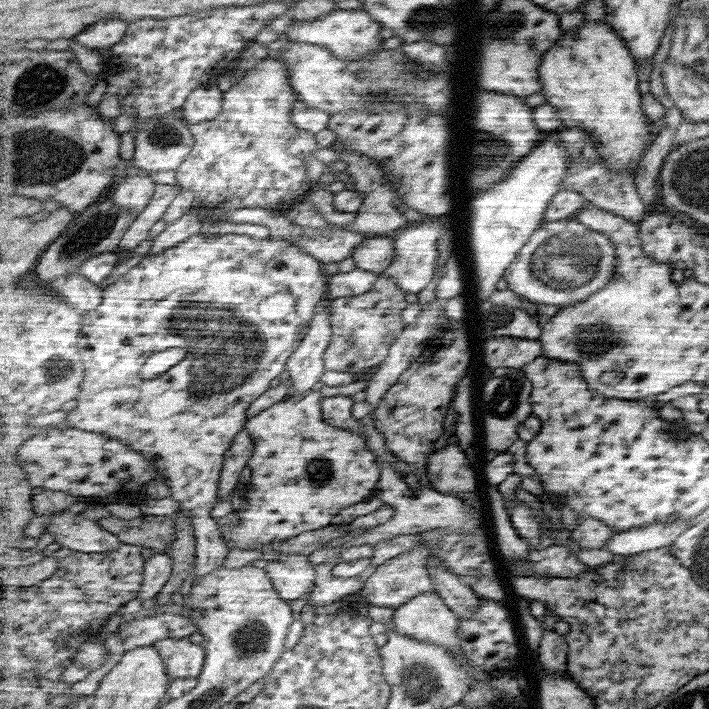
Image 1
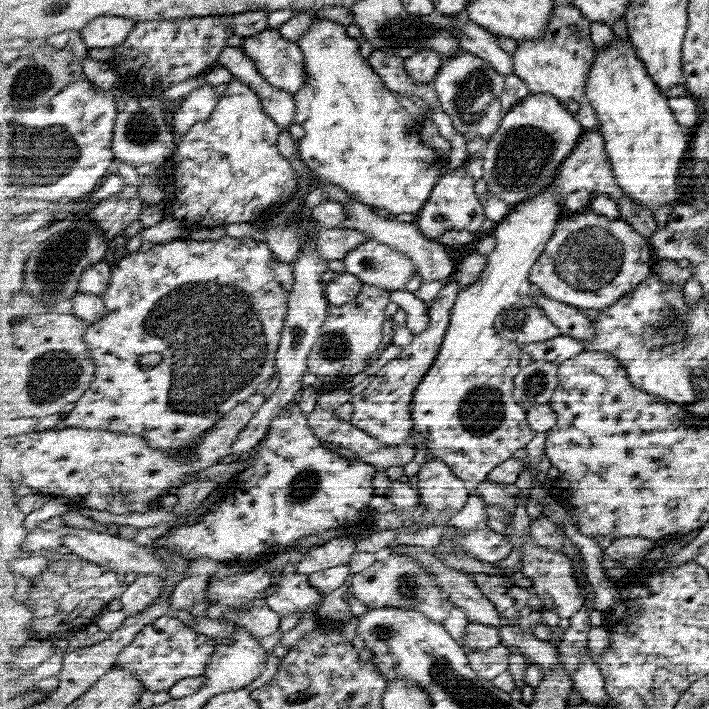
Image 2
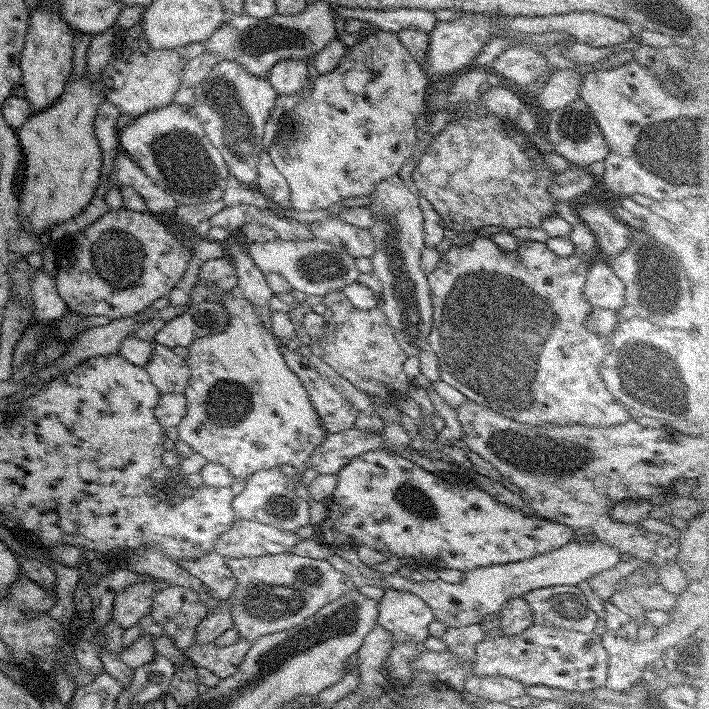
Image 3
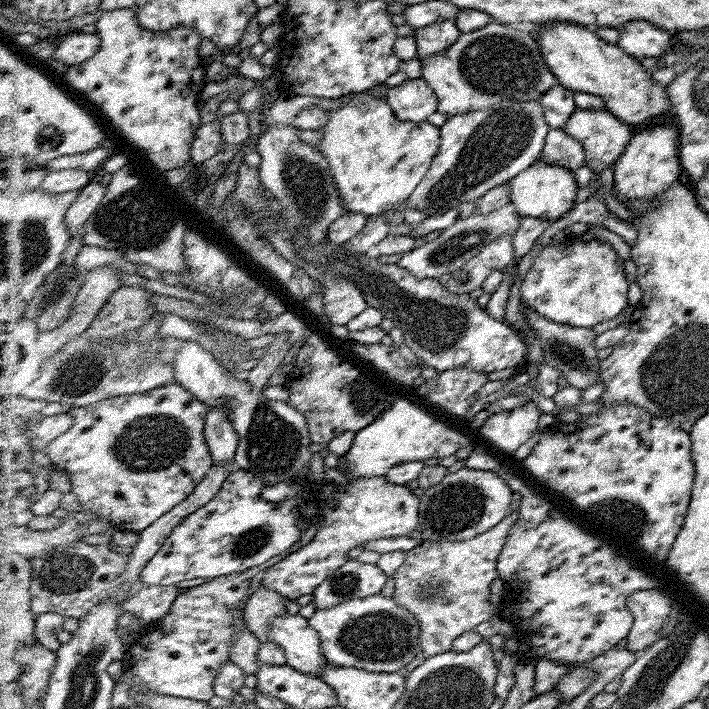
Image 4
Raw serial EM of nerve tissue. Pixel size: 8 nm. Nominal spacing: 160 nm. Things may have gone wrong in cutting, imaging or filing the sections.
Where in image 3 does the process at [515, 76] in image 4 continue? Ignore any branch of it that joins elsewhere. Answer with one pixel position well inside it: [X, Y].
[257, 44]

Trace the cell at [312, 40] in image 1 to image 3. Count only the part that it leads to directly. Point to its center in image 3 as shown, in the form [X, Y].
[357, 127]

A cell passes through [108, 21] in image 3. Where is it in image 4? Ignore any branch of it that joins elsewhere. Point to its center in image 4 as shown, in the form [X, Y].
[641, 39]

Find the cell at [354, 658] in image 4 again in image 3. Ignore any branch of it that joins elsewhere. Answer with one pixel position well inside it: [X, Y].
[405, 615]

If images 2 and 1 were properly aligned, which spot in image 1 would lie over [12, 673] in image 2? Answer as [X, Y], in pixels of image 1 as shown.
[21, 672]

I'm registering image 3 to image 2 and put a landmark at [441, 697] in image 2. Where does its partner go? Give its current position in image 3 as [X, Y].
[267, 697]

